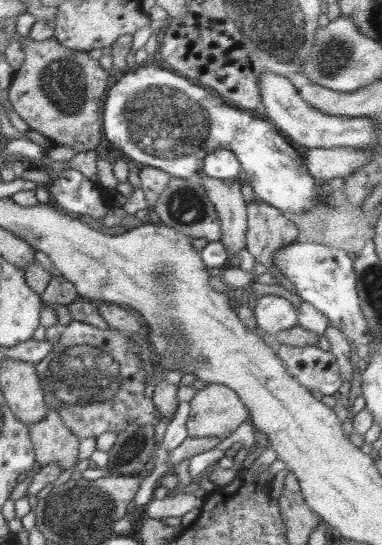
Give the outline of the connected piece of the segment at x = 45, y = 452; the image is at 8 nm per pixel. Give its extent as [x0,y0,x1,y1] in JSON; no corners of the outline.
[28,408,80,470]

